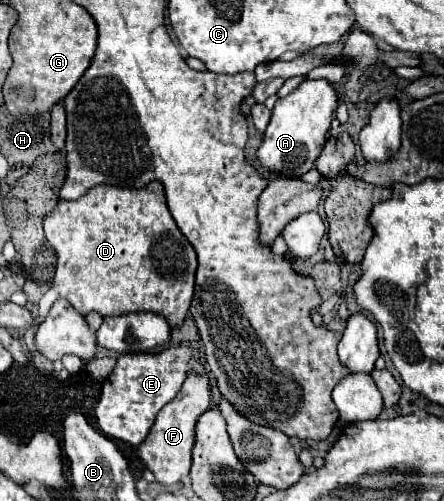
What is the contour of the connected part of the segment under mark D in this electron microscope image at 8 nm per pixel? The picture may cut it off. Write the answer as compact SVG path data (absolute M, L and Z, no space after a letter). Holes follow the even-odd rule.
M158 180L150 182L150 184L148 184L148 186L144 186L144 188L120 188L120 186L98 184L98 186L90 188L90 190L88 190L84 196L80 196L78 200L58 200L56 208L54 208L52 212L48 212L44 220L46 220L46 240L48 240L48 242L50 242L50 246L56 250L58 264L56 264L56 274L54 274L52 286L50 286L50 290L42 296L42 300L40 300L40 304L38 304L38 317L34 320L34 323L24 335L27 348L32 356L32 363L41 373L50 375L53 371L53 363L37 351L34 344L35 332L38 325L40 325L45 319L46 314L48 314L48 310L50 310L50 306L54 304L54 300L56 300L58 296L68 298L68 300L70 300L70 304L72 304L72 306L74 306L74 308L76 308L82 316L86 316L88 312L98 312L98 314L102 314L102 316L110 316L110 314L126 314L126 312L146 312L146 310L150 310L150 312L158 312L158 314L166 316L166 320L168 320L174 328L176 328L176 326L182 326L182 322L184 322L184 318L186 318L186 312L188 312L188 308L190 308L190 302L192 302L192 294L194 294L196 252L194 252L194 248L190 246L190 242L188 242L188 240L184 242L182 232L178 230L178 226L176 226L176 222L174 222L172 214L168 212L168 206L166 206L166 196L164 196L164 188L162 188L162 184L160 184ZM158 242L162 242L162 244L166 246L166 248L160 248L160 252L158 252Z

